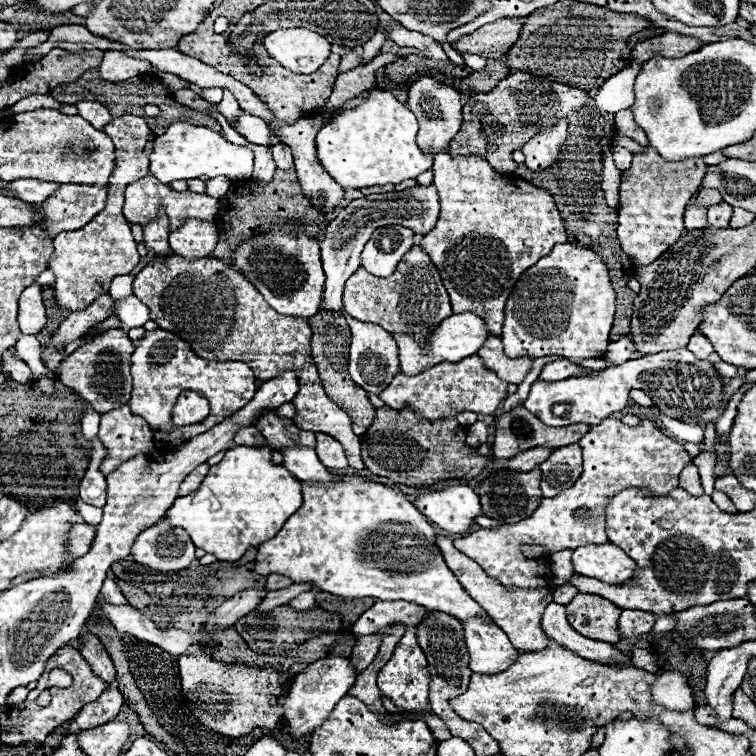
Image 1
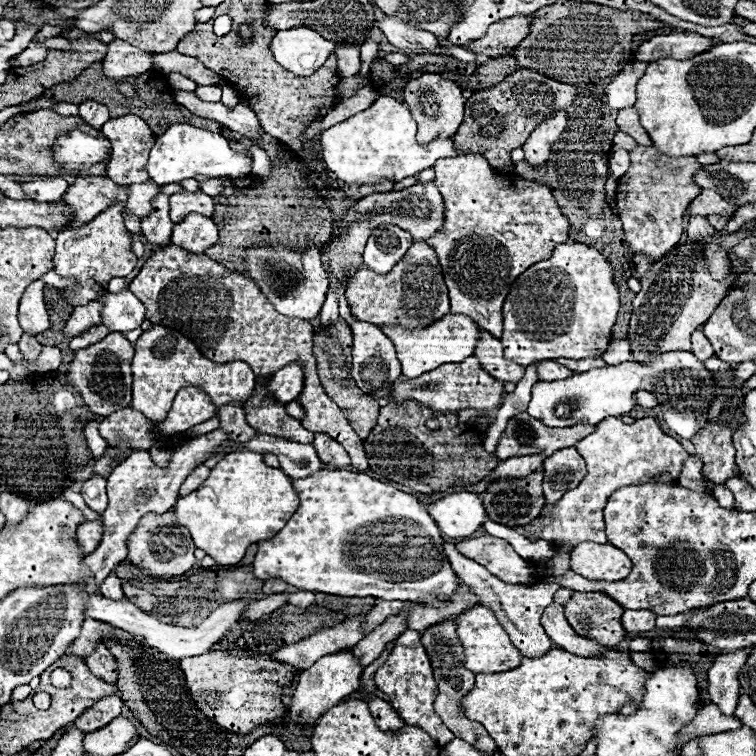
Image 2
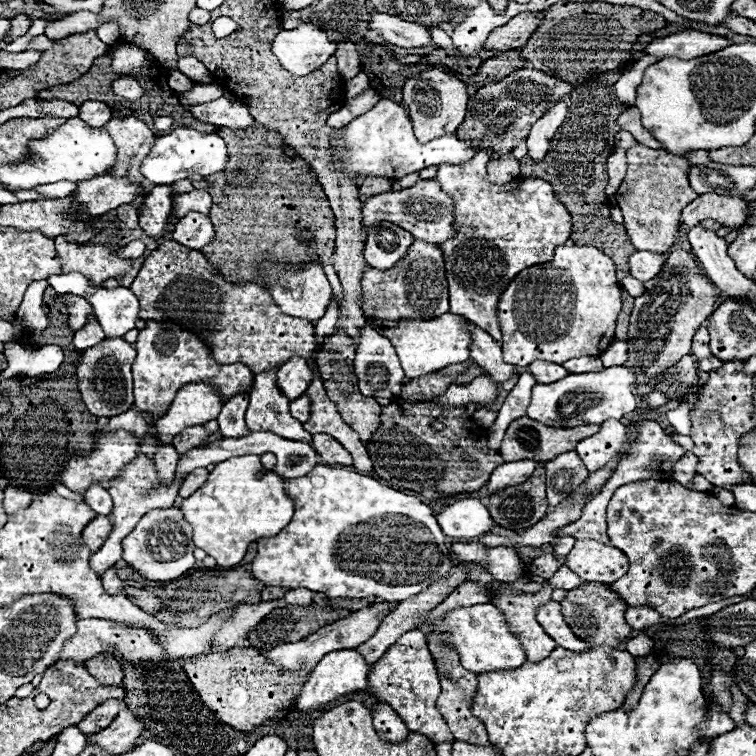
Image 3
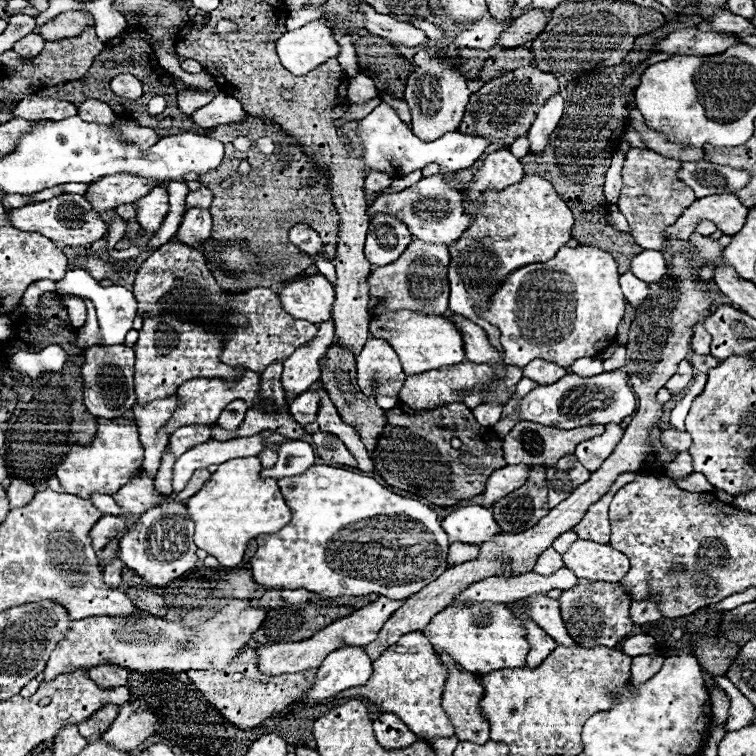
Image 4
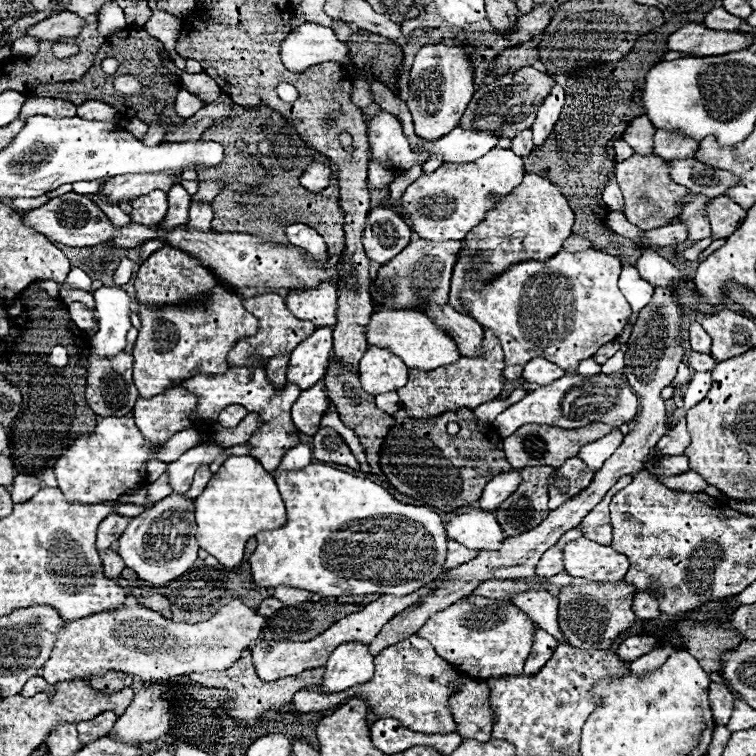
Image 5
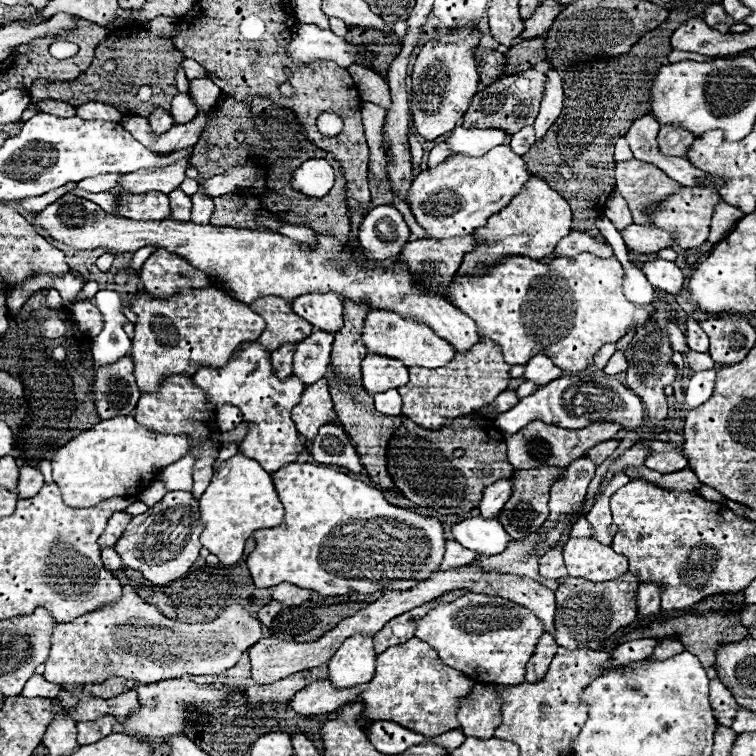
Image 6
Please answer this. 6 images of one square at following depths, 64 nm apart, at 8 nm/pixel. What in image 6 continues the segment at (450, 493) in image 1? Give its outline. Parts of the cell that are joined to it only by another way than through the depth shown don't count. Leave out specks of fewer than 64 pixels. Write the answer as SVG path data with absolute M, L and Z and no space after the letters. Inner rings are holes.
M482 516L464 518L462 522L454 524L450 532L452 532L454 540L460 542L464 548L474 550L474 552L478 552L478 554L488 554L488 556L490 556L490 554L500 554L500 552L504 552L506 546L508 546L508 542L512 540L512 538L508 538L508 534L504 532L504 528L500 526L500 522L498 522L496 518L482 518Z

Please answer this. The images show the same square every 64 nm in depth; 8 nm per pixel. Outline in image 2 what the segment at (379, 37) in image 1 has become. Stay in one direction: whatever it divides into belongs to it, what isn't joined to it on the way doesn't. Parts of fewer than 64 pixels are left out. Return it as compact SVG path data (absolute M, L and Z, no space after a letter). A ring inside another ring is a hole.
M368 40L368 42L364 42L364 44L360 46L361 76L369 74L370 64L372 64L372 60L378 56L378 48L380 48L380 42L374 42L374 40Z

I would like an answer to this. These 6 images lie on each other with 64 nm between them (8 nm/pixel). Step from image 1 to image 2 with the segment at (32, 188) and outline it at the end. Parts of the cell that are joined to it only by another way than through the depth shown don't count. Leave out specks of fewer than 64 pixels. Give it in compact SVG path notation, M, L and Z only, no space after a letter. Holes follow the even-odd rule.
M48 178L48 180L26 182L20 186L26 192L26 196L34 202L56 202L56 198L60 198L60 194L64 194L64 190L68 188L68 182L64 182L62 178L56 180Z

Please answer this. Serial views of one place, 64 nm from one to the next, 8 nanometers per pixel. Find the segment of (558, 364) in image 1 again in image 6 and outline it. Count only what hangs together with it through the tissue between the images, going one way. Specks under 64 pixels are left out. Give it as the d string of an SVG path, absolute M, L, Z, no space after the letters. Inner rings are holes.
M544 354L534 356L528 364L526 364L526 372L524 372L524 380L530 380L538 386L544 386L556 378L560 378L564 372L554 366L548 358L544 358Z

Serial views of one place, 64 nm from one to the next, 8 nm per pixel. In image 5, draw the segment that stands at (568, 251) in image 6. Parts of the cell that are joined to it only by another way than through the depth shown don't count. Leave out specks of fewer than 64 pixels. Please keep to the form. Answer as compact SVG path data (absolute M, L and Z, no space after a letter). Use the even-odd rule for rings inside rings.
M572 234L562 246L562 250L586 250L586 248L592 248L592 244L586 238L576 236L576 234Z

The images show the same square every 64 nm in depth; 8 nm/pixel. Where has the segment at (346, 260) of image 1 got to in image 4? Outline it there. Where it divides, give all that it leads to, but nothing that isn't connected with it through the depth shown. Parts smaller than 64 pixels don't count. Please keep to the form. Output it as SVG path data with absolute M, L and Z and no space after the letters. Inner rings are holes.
M434 174L430 178L422 178L414 186L402 190L402 192L392 192L392 194L382 194L378 196L366 210L368 218L374 218L376 214L388 214L392 218L398 218L408 226L412 236L418 240L430 242L430 244L452 244L460 234L470 226L472 216L468 216L462 208L462 194L454 188L450 188L444 182L442 174ZM330 318L328 322L318 324L318 334L308 346L298 348L284 362L280 380L288 396L296 398L296 394L310 390L310 386L320 378L320 358L324 356L324 350L328 350L332 340L334 340L334 322Z

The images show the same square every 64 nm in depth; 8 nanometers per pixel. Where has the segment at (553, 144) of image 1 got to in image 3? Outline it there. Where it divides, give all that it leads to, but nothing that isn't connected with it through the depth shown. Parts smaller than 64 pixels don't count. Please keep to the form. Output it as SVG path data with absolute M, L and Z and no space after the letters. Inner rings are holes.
M558 102L558 106L552 106L552 110L548 110L544 114L544 118L540 118L528 138L526 138L526 146L528 146L528 156L532 160L542 160L550 148L550 142L554 138L554 134L558 132L558 128L562 126L564 118L566 118L568 110L566 110L566 104L564 102Z

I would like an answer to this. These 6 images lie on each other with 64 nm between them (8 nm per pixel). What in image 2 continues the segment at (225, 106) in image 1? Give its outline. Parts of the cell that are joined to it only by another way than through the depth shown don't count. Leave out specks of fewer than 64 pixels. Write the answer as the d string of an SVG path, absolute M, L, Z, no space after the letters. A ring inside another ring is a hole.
M222 86L222 90L224 90L224 92L222 92L222 102L224 102L224 106L233 108L240 103L240 97L232 86Z

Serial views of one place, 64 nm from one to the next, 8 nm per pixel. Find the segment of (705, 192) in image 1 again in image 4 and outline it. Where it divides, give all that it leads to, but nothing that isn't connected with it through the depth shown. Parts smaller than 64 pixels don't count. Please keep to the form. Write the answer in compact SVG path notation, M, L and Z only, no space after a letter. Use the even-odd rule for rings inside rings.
M716 194L698 198L684 214L676 220L672 228L666 230L668 240L688 240L700 220L712 220L718 230L726 236L736 234L746 222L748 208L734 194Z

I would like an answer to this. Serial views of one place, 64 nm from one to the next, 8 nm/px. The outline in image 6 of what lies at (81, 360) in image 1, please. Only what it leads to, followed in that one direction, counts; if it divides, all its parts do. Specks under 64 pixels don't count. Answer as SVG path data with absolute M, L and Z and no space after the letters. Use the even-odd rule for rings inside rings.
M124 356L114 364L96 368L92 396L100 418L128 416L134 410L140 398L140 390L132 372L134 362L130 356Z

